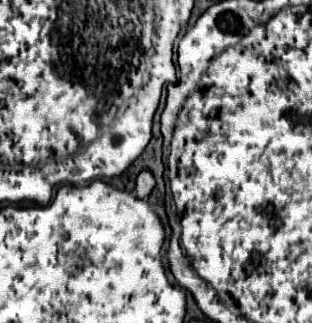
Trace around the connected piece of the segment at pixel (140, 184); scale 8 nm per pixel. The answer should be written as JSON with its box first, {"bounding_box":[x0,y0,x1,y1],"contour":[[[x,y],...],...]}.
{"bounding_box":[136,168,154,198],"contour":[[[144,168],[140,174],[138,174],[138,180],[136,180],[136,196],[138,198],[144,198],[152,192],[154,188],[154,176],[148,168]]]}

